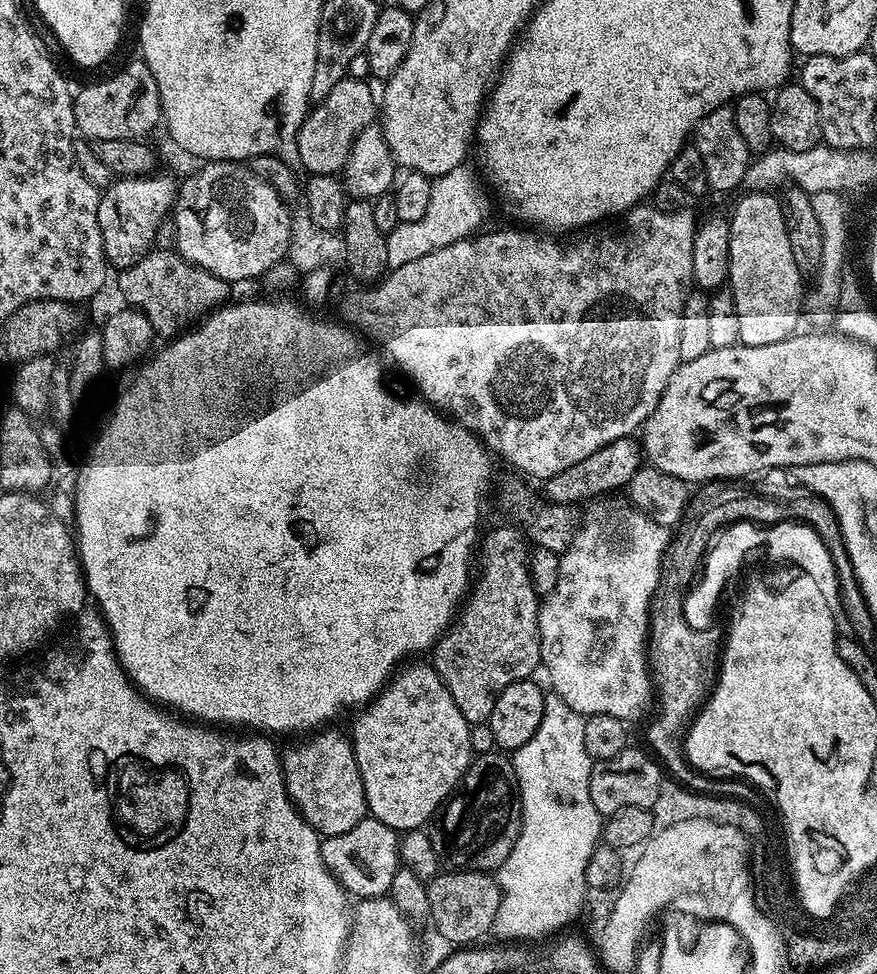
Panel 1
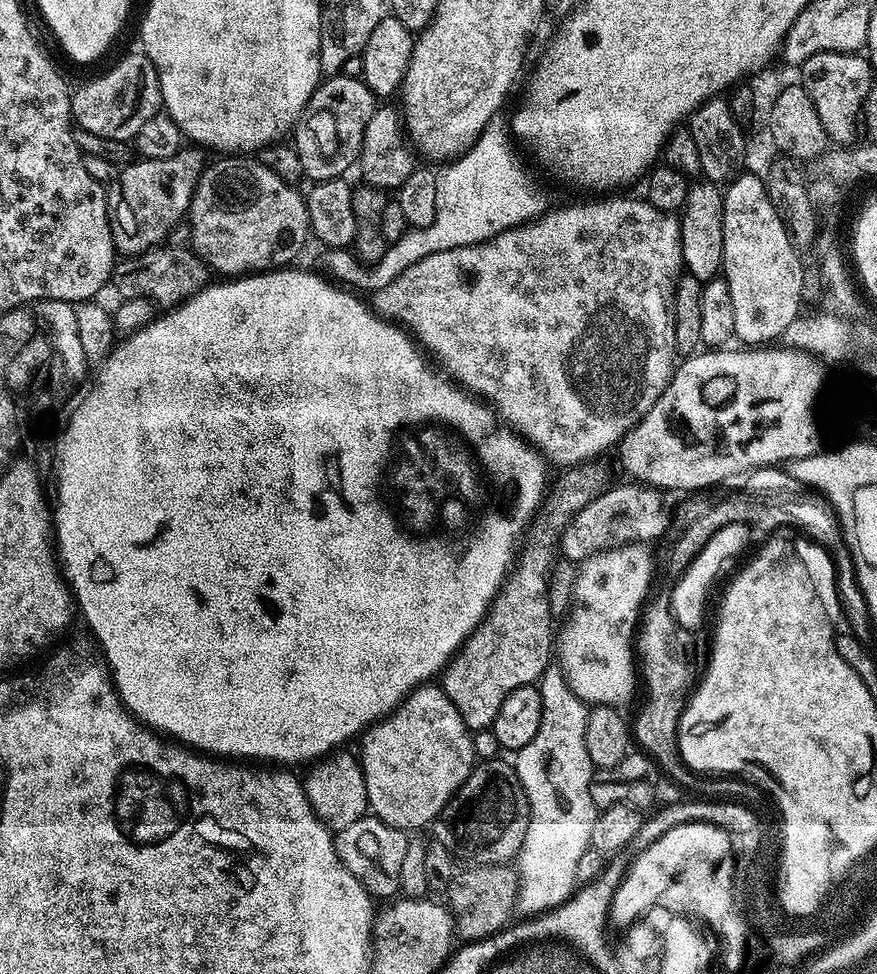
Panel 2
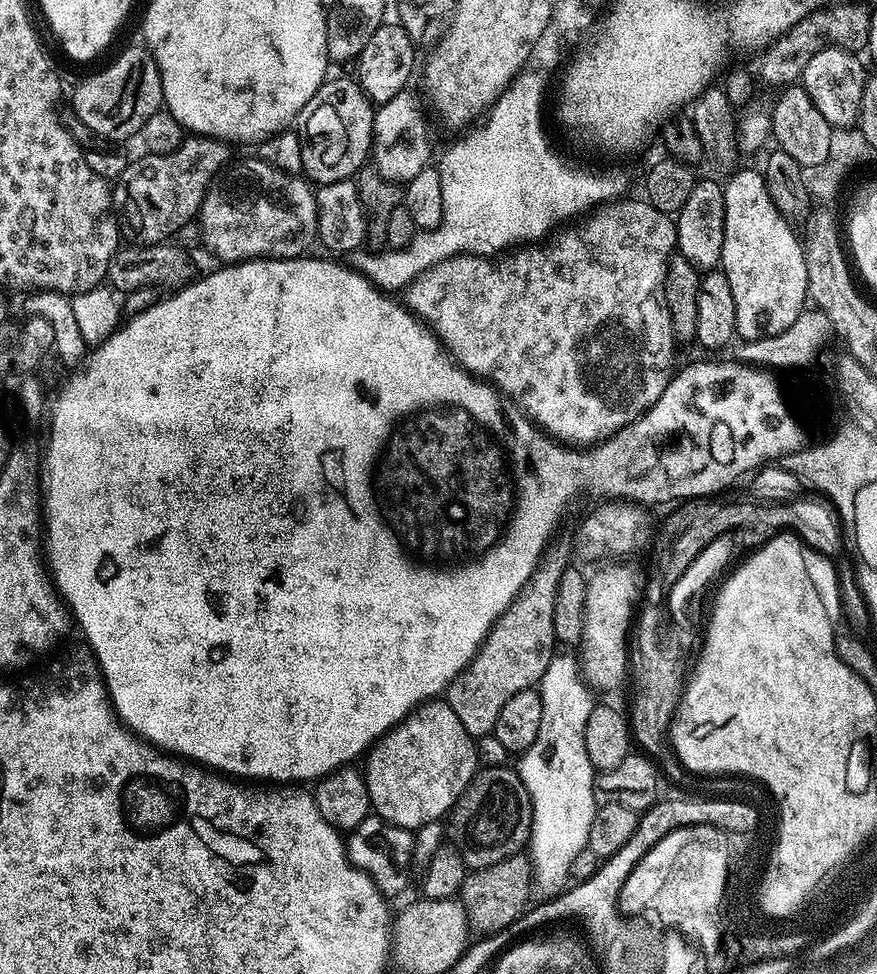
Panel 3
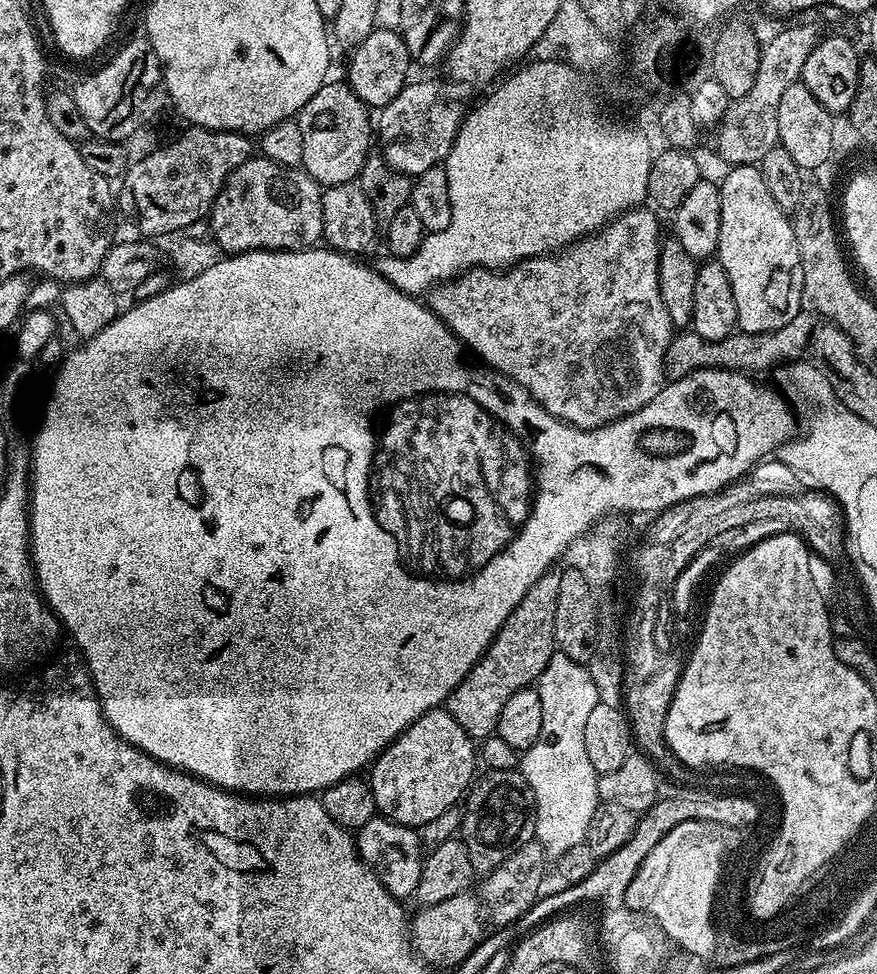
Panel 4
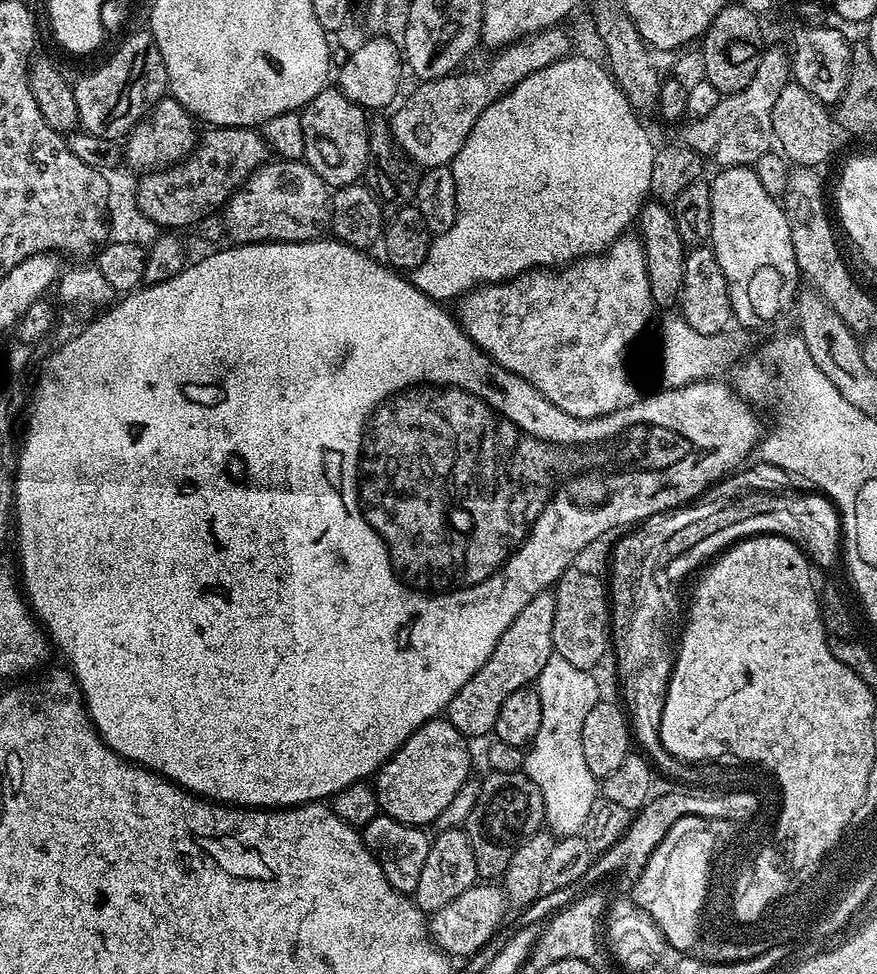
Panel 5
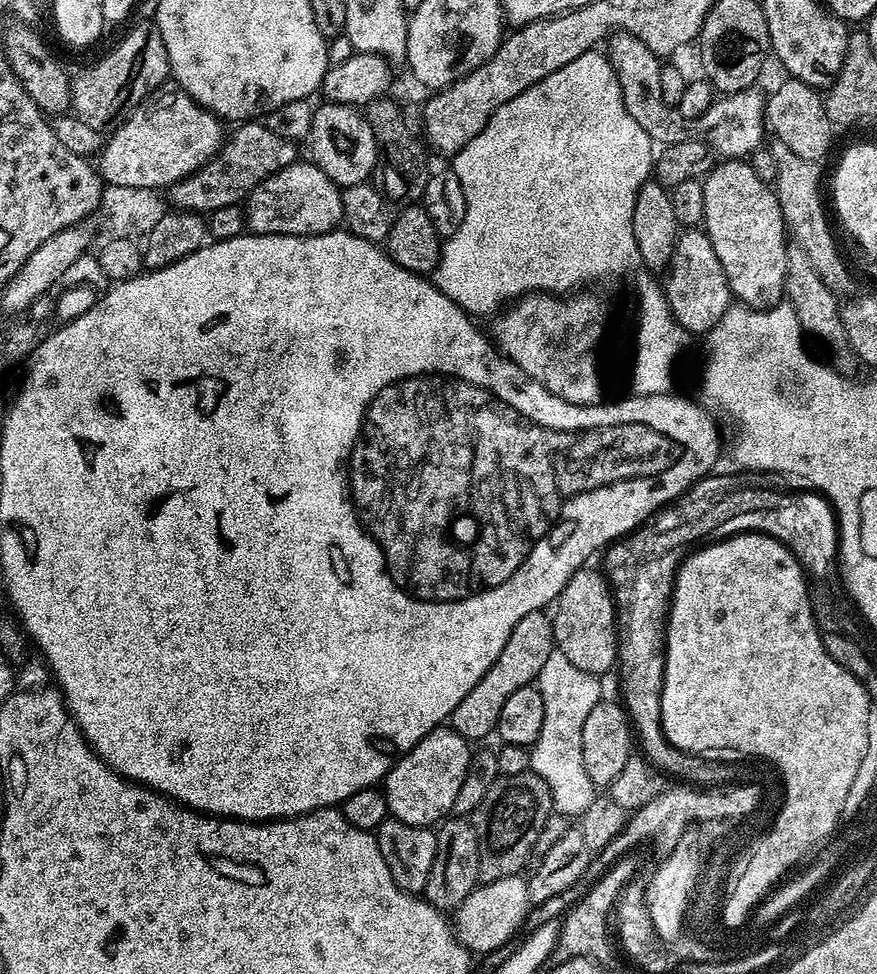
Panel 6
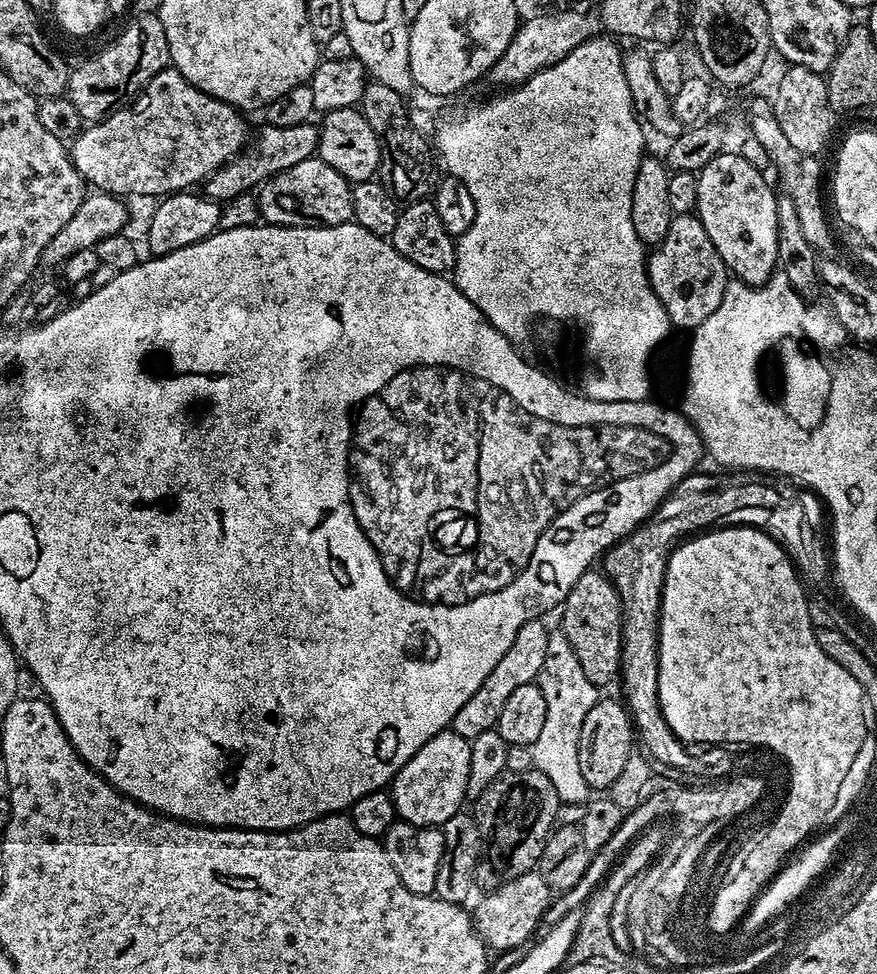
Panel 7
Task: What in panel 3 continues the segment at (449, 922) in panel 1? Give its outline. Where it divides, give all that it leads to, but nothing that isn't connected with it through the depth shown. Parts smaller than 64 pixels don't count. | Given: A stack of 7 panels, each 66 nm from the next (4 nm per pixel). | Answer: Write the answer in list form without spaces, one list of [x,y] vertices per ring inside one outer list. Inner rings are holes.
[[[524,854],[507,856],[494,866],[469,871],[458,893],[458,903],[464,908],[469,929],[473,933],[491,934],[508,928],[529,907],[528,886],[533,885],[534,873],[529,857]]]

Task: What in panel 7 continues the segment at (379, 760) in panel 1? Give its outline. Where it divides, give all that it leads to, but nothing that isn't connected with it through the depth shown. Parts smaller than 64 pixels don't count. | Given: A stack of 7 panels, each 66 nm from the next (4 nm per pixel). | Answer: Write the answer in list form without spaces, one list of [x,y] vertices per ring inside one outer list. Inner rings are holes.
[[[439,732],[398,770],[390,791],[399,819],[423,828],[443,826],[465,807],[470,778],[470,742],[457,732]]]

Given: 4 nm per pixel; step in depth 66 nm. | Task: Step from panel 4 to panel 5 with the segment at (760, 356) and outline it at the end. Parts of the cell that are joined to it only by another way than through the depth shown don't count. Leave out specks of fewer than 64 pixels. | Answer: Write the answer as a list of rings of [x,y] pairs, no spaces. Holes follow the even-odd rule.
[[[674,312],[663,313],[663,316],[660,320],[658,326],[658,370],[660,372],[660,378],[662,380],[661,385],[664,388],[681,388],[684,385],[690,385],[696,383],[697,380],[708,380],[708,379],[719,379],[726,376],[726,372],[729,369],[731,371],[739,362],[742,360],[746,353],[751,351],[751,348],[755,345],[753,331],[751,329],[742,328],[739,326],[730,326],[722,331],[719,331],[718,334],[703,334],[699,333],[698,330],[693,330],[690,327],[690,324],[684,320],[684,318]]]

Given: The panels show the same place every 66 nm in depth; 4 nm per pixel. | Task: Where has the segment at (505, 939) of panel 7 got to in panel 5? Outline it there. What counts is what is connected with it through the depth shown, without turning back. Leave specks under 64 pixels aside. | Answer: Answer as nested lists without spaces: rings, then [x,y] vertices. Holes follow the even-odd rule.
[[[477,882],[470,890],[458,894],[450,906],[431,913],[428,920],[428,931],[432,943],[449,957],[469,958],[487,946],[500,931],[500,923],[504,920],[504,911],[510,908],[510,901],[504,895],[504,889],[496,882]]]

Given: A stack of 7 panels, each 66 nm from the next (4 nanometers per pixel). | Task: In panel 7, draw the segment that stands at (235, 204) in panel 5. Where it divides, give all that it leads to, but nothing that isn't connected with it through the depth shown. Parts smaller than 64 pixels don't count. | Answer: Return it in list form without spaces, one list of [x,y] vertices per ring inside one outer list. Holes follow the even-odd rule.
[[[319,158],[306,162],[298,162],[298,166],[290,166],[290,170],[280,172],[264,181],[258,192],[260,217],[266,224],[277,224],[279,228],[329,228],[339,224],[349,223],[353,219],[352,213],[353,185],[334,166],[326,166]]]

